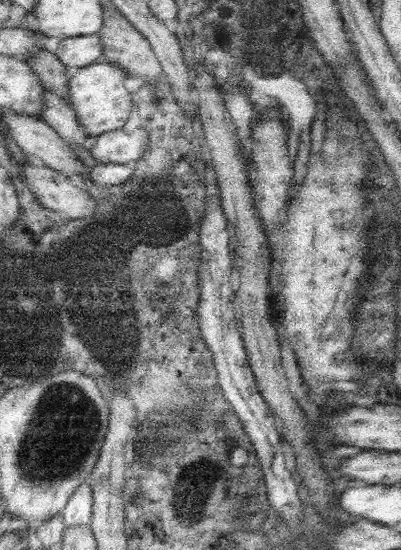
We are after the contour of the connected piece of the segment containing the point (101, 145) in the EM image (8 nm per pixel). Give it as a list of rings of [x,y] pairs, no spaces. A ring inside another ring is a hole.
[[[142,124],[132,132],[121,128],[100,134],[90,152],[97,164],[127,165],[144,158],[147,143],[148,134]]]

